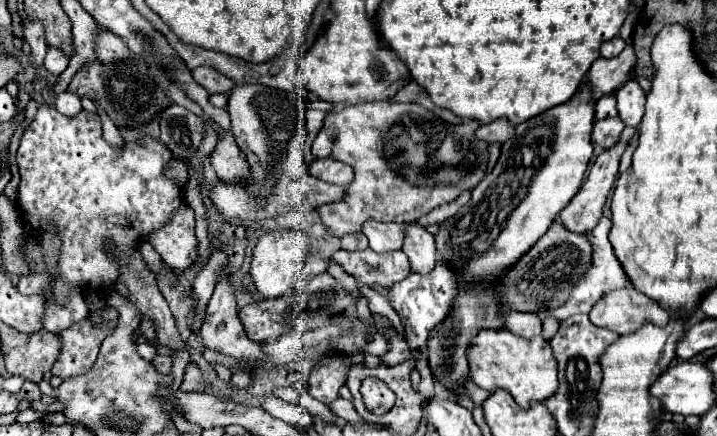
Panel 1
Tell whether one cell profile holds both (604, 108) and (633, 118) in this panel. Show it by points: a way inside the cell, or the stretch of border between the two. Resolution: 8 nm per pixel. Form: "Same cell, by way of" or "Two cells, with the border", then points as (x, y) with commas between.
Two cells, with the border (614, 92), (616, 96), (618, 115)

